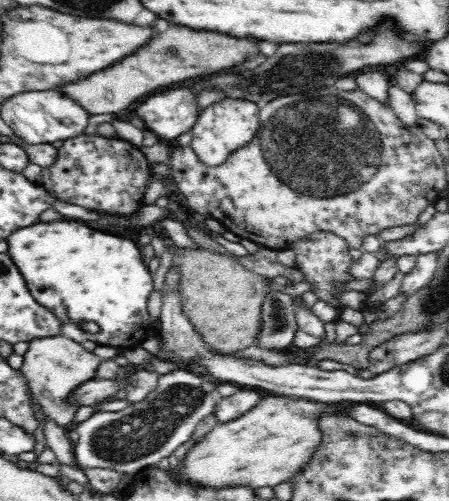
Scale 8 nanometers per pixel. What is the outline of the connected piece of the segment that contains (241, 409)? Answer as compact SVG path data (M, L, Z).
M242 388L238 393L228 397L221 397L216 404L214 416L216 423L228 423L244 415L249 409L258 405L260 395L253 388Z

